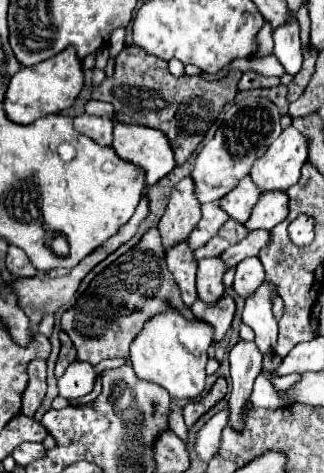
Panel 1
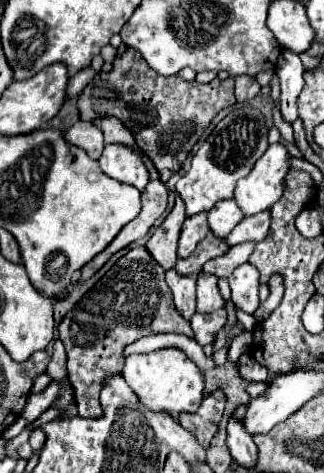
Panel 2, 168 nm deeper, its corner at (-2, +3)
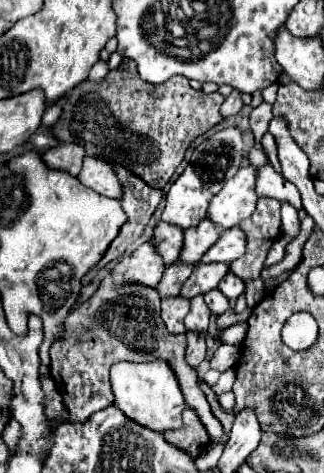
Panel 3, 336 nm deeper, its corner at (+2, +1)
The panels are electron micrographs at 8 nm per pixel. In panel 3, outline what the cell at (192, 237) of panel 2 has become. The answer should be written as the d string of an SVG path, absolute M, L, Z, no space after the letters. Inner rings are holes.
M160 221L154 227L154 233L152 233L150 241L154 243L158 255L164 259L164 265L168 267L178 259L178 253L182 249L182 241L184 241L184 233L176 225Z

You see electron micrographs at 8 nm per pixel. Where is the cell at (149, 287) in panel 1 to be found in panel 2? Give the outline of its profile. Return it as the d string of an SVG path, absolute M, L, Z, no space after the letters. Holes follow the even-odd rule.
M134 247L118 259L118 263L78 301L72 311L66 313L58 325L58 333L66 345L68 379L74 389L78 415L98 417L102 415L102 381L106 375L122 371L122 349L128 343L150 333L182 333L192 337L192 327L174 307L164 269L154 263L144 247Z

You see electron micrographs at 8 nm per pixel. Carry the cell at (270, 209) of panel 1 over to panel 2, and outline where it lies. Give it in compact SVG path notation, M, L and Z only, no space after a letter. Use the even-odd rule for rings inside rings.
M260 211L258 215L244 217L232 233L226 237L228 245L238 245L244 241L262 241L270 231L270 211Z

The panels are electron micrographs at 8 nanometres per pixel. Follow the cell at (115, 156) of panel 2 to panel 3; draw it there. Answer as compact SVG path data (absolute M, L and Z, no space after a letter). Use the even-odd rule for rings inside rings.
M86 157L82 171L78 173L78 181L82 181L82 185L86 185L88 189L94 189L104 197L114 197L114 199L122 197L122 185L114 169L100 159Z

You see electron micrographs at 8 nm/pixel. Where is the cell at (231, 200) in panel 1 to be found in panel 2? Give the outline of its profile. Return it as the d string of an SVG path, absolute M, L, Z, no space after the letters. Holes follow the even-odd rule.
M234 197L220 199L208 211L208 225L218 237L226 237L242 219L242 211L238 211L238 203L234 203Z

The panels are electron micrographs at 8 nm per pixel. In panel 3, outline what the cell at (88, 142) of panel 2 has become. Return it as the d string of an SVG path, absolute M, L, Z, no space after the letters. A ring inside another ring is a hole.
M62 143L56 145L54 149L48 149L42 155L42 161L50 167L50 169L62 169L66 173L70 173L72 177L80 173L82 169L82 159L84 159L84 149L76 143Z

